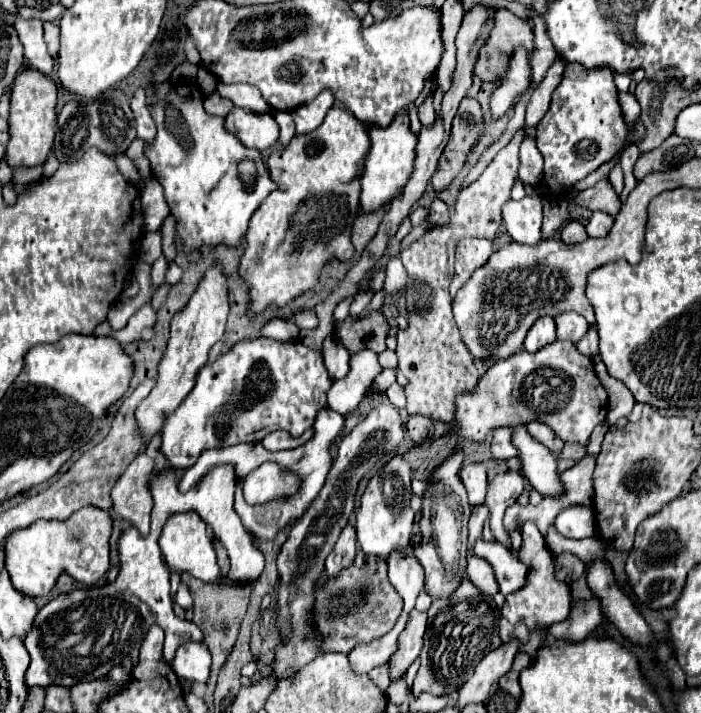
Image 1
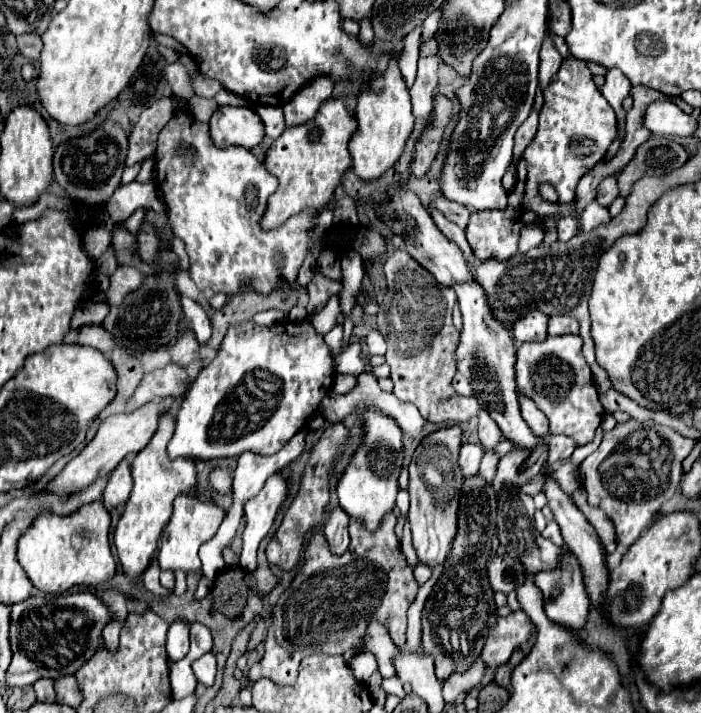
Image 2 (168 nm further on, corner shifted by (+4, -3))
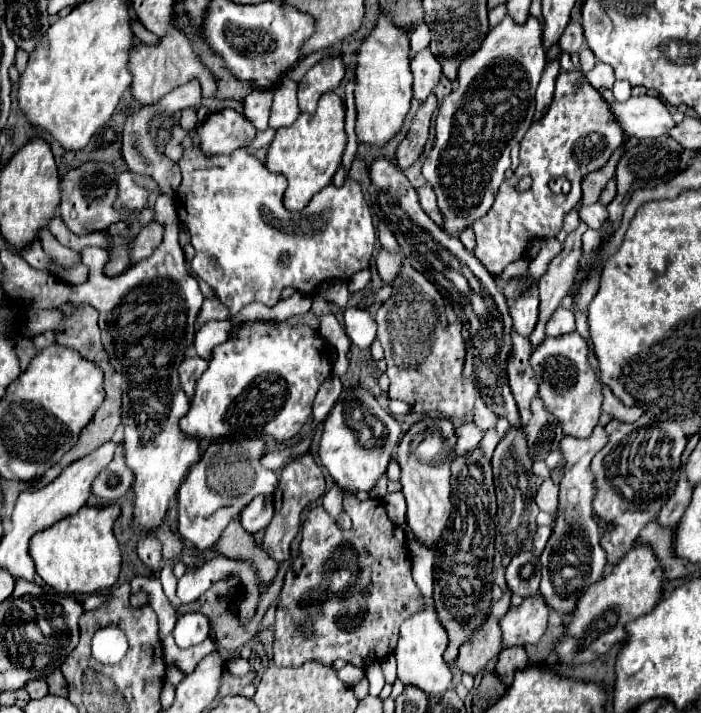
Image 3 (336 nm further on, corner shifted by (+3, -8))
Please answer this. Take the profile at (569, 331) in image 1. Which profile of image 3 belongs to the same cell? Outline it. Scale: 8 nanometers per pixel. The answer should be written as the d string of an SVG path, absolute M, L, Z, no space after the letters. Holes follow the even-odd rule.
M557 308L547 322L547 336L561 336L573 330L575 330L575 316L571 314L571 310Z

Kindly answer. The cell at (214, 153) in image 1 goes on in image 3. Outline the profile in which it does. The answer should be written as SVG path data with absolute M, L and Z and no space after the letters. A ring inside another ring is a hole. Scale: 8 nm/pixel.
M185 138L183 146L185 154L179 162L183 182L175 196L175 204L179 220L191 232L191 244L195 248L191 270L215 290L217 298L229 308L231 316L251 302L261 302L269 308L275 306L281 300L281 290L287 286L301 294L315 294L317 288L327 280L349 280L355 272L371 268L377 234L371 210L357 180L345 178L341 188L331 182L329 186L333 188L323 188L303 212L293 214L283 206L283 194L287 188L285 176L269 172L247 150L239 148L229 156L205 156L197 146L191 144L189 138Z

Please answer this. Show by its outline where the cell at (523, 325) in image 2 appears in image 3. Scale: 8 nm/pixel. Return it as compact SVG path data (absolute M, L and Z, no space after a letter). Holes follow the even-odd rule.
M527 294L521 298L515 298L509 304L509 314L513 318L513 328L521 336L529 336L535 328L537 322L537 308L539 308L539 296L537 294Z

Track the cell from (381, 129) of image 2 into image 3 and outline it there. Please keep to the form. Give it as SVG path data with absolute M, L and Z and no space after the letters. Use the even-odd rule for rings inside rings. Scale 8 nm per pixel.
M383 10L379 12L373 30L363 38L357 50L355 82L357 138L363 144L381 146L401 130L413 96L413 78L409 70L409 34L407 30L395 26L395 22Z

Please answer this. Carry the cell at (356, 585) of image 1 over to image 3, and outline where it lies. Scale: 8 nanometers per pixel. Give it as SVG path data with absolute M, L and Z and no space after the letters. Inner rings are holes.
M345 494L343 498L343 510L351 516L351 528L349 530L343 530L341 526L337 526L335 518L329 516L325 512L323 506L315 506L309 510L309 514L305 516L305 522L303 522L303 528L301 528L301 554L291 562L291 568L287 570L287 576L285 576L285 586L281 590L281 602L279 602L279 608L277 608L277 622L275 622L275 644L273 644L273 650L275 650L275 664L279 666L289 666L289 668L297 668L297 666L303 666L305 662L313 660L313 662L319 662L319 664L333 664L337 658L343 658L345 662L353 664L353 666L359 666L359 668L365 668L367 664L373 664L377 658L379 662L383 658L387 658L393 650L395 650L395 644L399 640L399 628L403 624L403 620L407 620L407 616L413 616L415 612L419 612L419 608L423 608L423 600L421 600L421 592L419 588L415 586L413 582L413 576L411 576L411 554L409 554L409 548L407 548L407 538L405 538L405 532L401 526L395 526L387 512L385 512L385 504L381 498L367 498L367 500L357 500L355 496L351 494Z

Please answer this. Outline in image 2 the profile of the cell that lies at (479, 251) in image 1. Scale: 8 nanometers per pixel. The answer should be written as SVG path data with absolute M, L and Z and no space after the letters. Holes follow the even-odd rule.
M434 211L434 213L430 213L430 215L432 215L436 227L442 231L442 235L444 235L446 239L454 241L454 243L460 247L464 259L466 259L468 263L472 263L472 261L474 261L474 253L472 253L472 249L470 249L470 245L468 245L468 241L466 241L466 233L464 233L464 229L460 229L456 223L448 221L440 211Z

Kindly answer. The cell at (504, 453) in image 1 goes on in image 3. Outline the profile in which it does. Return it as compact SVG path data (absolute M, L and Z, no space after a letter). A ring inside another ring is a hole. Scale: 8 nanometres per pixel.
M477 396L475 400L475 408L473 408L473 422L479 424L481 430L487 430L489 426L493 426L497 422L497 414L485 406L485 402L481 400L481 396Z

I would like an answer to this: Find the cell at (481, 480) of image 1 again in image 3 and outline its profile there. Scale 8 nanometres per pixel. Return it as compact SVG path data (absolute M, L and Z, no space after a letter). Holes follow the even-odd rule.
M465 422L461 424L457 430L457 446L455 446L455 452L469 452L471 448L477 448L481 438L483 438L483 432L473 424L473 422Z

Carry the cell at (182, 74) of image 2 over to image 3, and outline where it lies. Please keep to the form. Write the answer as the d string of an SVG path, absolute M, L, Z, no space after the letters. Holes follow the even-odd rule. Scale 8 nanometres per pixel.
M169 28L169 32L159 38L159 44L139 44L131 48L129 72L133 76L131 96L139 104L155 104L155 100L161 100L167 92L187 84L189 80L201 78L203 66L195 58L195 52L191 52L191 44L187 44L187 38L179 30Z

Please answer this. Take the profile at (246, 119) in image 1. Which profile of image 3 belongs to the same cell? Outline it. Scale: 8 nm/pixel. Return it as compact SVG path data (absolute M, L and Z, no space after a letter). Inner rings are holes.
M231 108L209 114L205 122L201 122L197 128L199 148L207 156L231 154L233 150L253 140L253 134L255 134L255 128L247 124L245 116Z

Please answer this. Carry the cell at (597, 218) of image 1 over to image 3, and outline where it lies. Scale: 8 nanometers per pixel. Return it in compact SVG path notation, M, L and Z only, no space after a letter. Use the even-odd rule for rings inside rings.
M601 202L589 204L589 206L579 206L579 218L593 230L599 230L601 224L607 220L607 208Z

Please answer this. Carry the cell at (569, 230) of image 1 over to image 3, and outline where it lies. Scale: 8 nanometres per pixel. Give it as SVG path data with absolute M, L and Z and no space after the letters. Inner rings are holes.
M577 210L567 212L567 216L565 216L565 220L563 220L563 228L561 228L561 232L557 234L557 240L559 240L559 242L565 242L565 238L567 238L577 226L579 226L579 214L577 214Z

